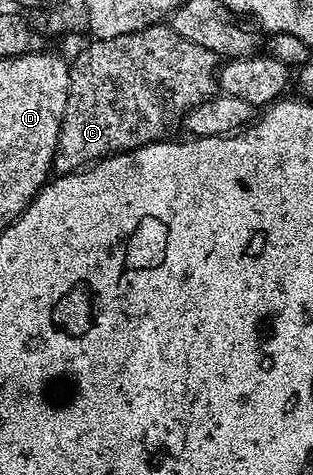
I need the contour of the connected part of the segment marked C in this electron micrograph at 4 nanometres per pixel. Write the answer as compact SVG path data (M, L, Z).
M169 24L91 43L77 51L78 59L70 67L68 104L52 167L55 175L73 174L111 154L165 139L170 122L177 123L187 110L216 94L218 55L184 40Z

